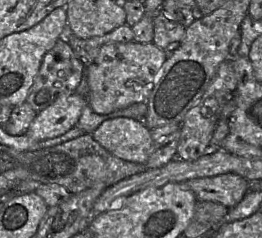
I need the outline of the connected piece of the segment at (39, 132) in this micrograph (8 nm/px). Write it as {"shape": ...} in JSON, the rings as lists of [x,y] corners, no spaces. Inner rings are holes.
{"shape":[[[77,91],[61,94],[51,105],[38,112],[25,135],[41,142],[65,134],[77,125],[84,105],[84,97]]]}

